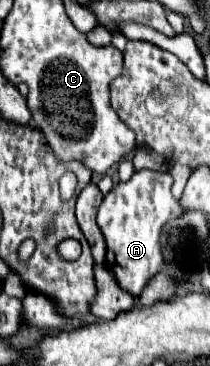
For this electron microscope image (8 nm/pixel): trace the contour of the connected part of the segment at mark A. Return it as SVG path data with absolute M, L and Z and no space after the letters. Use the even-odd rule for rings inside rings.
M136 171L128 181L120 181L98 209L98 227L106 239L106 267L116 273L118 285L134 297L164 265L160 249L162 227L182 215L182 205L172 195L172 183L174 179L168 171Z

